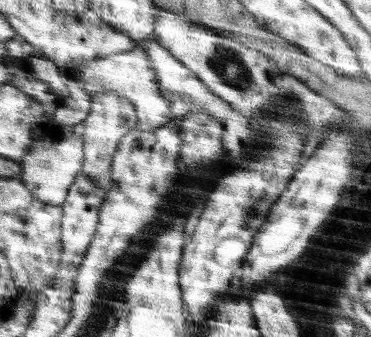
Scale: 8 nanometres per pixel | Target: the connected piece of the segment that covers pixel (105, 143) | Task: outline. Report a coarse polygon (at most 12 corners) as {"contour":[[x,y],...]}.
{"contour":[[112,91],[91,96],[82,172],[108,195],[114,152],[136,126]]}

